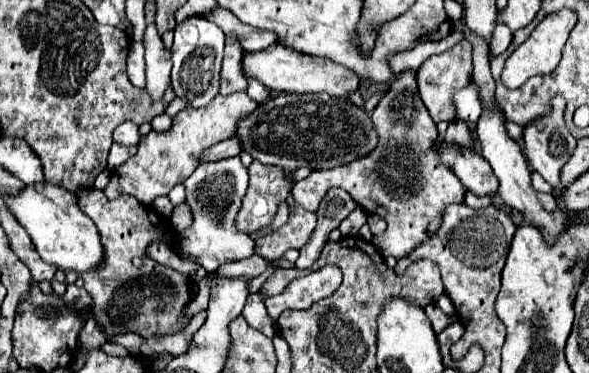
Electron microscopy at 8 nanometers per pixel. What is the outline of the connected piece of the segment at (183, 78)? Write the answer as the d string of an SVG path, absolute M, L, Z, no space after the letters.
M187 17L175 27L175 43L171 47L173 71L171 85L177 97L183 97L191 103L191 107L205 107L219 93L219 71L223 59L225 33L219 25L211 23L205 17Z

